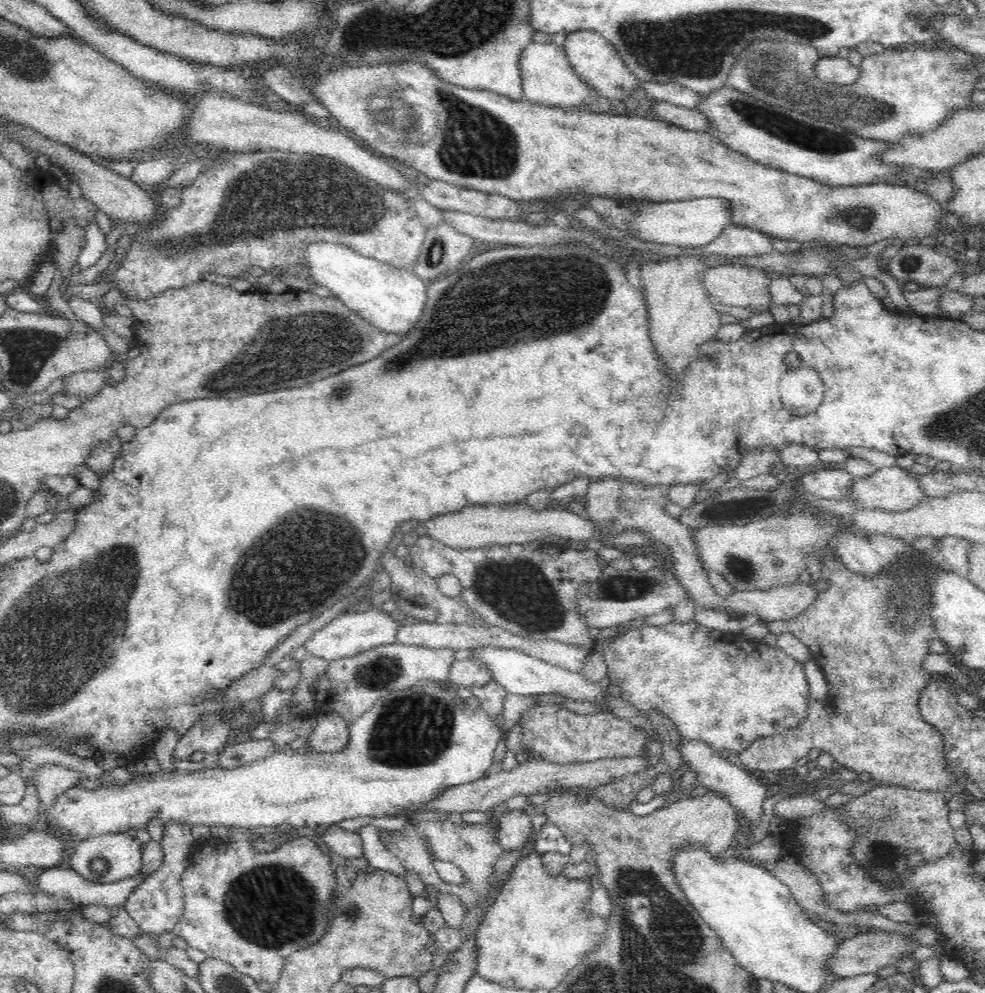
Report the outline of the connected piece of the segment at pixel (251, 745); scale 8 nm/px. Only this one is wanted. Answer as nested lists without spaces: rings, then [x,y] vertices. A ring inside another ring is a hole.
[[[272,739],[250,740],[236,744],[226,743],[225,747],[219,751],[220,760],[218,767],[222,769],[234,769],[257,761],[266,759],[279,752]]]

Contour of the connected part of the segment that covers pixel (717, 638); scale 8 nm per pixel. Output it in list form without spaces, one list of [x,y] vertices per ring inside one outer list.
[[[694,620],[687,624],[672,622],[665,626],[632,628],[618,638],[595,641],[591,649],[603,652],[609,684],[620,686],[621,699],[629,702],[642,716],[648,717],[648,710],[657,708],[674,722],[680,736],[688,740],[703,740],[716,751],[730,750],[734,760],[754,740],[796,728],[806,718],[810,700],[813,700],[804,663],[789,657],[777,644],[749,640],[740,633],[706,628]]]

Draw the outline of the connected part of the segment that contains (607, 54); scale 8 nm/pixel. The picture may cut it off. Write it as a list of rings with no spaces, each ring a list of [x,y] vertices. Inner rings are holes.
[[[577,31],[566,35],[564,49],[570,65],[590,87],[594,87],[594,91],[597,96],[602,97],[602,101],[619,102],[628,98],[639,87],[639,79],[630,71],[618,51],[606,41],[606,38],[593,31]]]

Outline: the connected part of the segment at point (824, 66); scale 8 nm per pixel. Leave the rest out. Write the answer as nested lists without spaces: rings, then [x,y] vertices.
[[[844,54],[838,57],[818,59],[814,66],[816,77],[828,84],[848,85],[854,84],[860,76],[860,68],[852,66]]]

